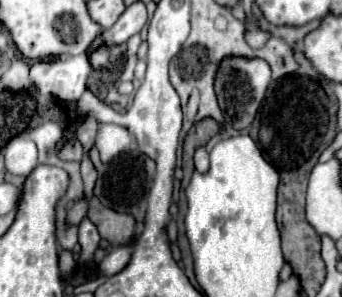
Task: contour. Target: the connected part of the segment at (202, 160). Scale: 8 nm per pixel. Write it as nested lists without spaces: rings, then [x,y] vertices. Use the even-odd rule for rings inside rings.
[[[197,147],[195,155],[193,155],[193,161],[195,161],[195,169],[197,171],[207,171],[207,167],[209,167],[209,153],[205,151],[205,147]]]

